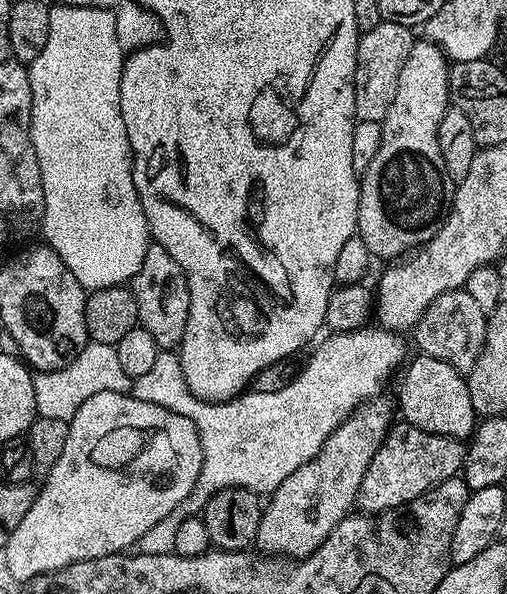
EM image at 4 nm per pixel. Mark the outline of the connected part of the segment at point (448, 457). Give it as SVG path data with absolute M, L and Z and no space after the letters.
M399 425L389 429L378 452L374 452L374 460L370 460L366 468L366 476L362 476L356 506L369 516L395 511L392 510L395 506L403 507L420 498L437 482L457 477L464 465L466 450L461 439L431 434L417 426Z

